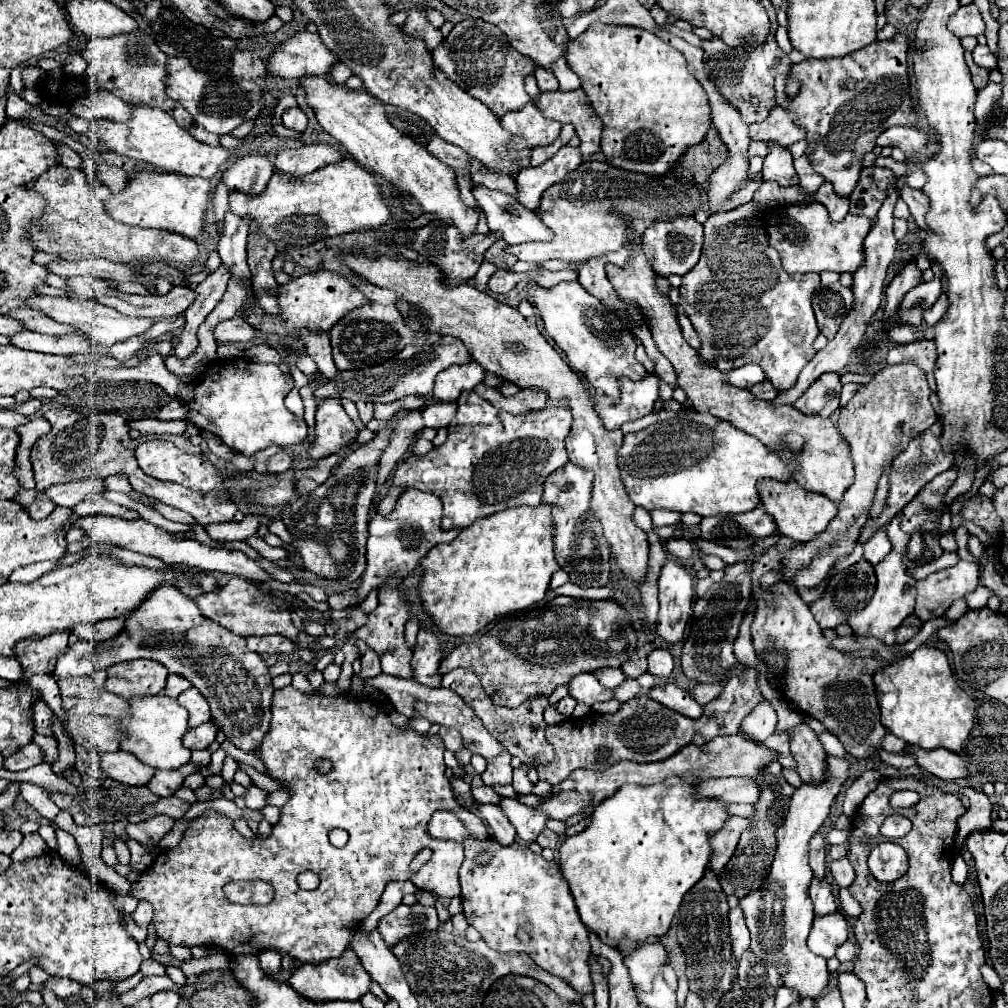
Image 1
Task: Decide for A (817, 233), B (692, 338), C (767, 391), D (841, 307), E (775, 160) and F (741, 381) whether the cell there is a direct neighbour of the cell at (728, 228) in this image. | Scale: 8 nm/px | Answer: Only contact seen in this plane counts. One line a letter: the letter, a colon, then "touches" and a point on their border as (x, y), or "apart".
A: touches (777, 250)
B: touches (692, 325)
C: touches (773, 385)
D: touches (813, 310)
E: touches (779, 184)
F: touches (750, 363)

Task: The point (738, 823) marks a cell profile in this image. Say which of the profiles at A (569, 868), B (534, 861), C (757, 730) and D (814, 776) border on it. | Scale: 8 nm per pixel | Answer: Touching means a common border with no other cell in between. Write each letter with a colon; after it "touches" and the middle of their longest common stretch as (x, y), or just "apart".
A: touches (709, 842)
B: apart
C: apart
D: apart

